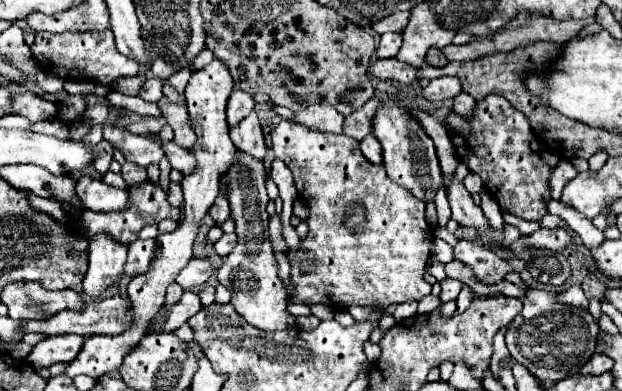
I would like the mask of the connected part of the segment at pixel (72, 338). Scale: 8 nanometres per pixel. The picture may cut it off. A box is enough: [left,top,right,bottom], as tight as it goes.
[26,334,84,370]

